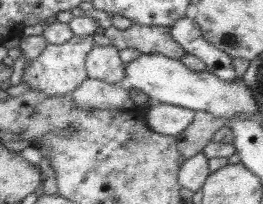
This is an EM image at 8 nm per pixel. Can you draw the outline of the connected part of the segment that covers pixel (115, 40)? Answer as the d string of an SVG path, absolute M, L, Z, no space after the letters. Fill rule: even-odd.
M132 23L125 30L111 25L101 29L101 32L110 39L111 45L122 53L125 48L136 48L143 54L165 55L174 59L181 59L188 52L177 44L171 35L171 27L141 26Z

